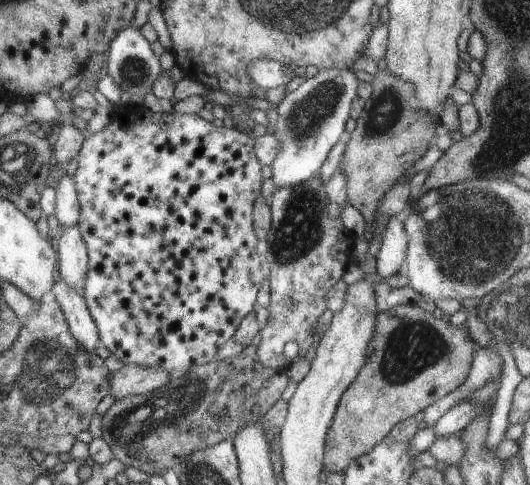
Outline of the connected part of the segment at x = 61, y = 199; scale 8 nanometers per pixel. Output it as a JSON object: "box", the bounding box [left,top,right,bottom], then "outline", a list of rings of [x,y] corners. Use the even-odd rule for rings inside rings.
{"box":[54,176,79,229],"outline":[[[72,176],[63,177],[56,186],[56,206],[54,216],[62,229],[75,226],[79,217],[79,202]]]}

